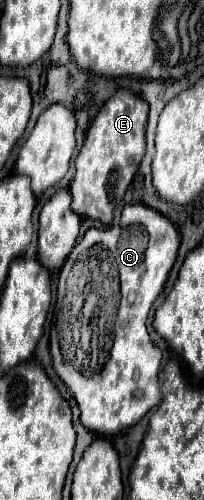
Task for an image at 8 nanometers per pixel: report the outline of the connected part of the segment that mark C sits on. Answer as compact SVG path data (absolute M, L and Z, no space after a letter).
M126 204L122 208L122 220L120 224L108 228L108 230L100 230L100 228L90 228L84 238L74 246L74 250L70 252L70 256L66 258L64 266L60 268L58 274L58 298L56 298L56 336L58 336L58 346L52 348L52 364L54 370L58 372L58 376L64 380L64 384L68 386L68 390L72 392L72 396L78 402L80 408L80 422L92 430L98 432L100 436L114 436L120 434L128 428L132 428L134 424L138 424L152 408L158 406L160 402L160 380L158 380L158 372L160 372L160 362L162 362L162 352L160 348L150 340L148 330L146 330L146 318L148 312L156 300L156 296L162 292L164 282L176 262L176 254L178 254L178 246L180 246L180 234L174 228L174 224L162 216L160 212L144 206L144 204Z

